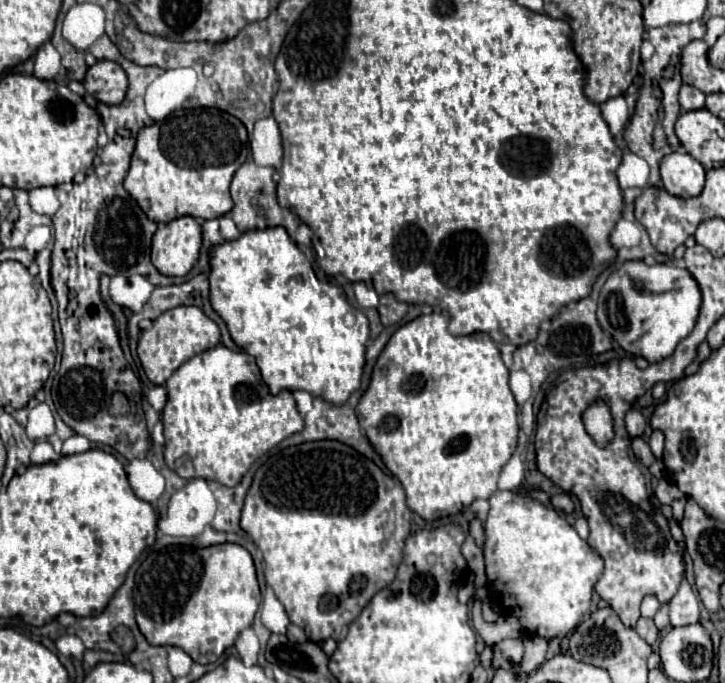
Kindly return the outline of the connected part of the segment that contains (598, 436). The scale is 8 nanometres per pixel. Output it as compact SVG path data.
M606 403L590 405L586 409L584 423L586 423L586 431L590 431L590 435L594 435L596 443L608 443L610 441L612 419L610 419L610 411L608 411Z

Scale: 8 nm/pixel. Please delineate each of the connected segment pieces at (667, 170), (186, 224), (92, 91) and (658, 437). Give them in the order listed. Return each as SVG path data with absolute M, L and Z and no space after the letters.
M670 153L660 161L662 185L670 195L694 197L704 187L704 167L688 153Z
M194 217L160 223L152 237L152 263L162 275L188 275L198 259L202 229Z
M98 61L88 67L82 81L88 95L106 105L118 105L128 89L128 79L122 67L114 61Z
M654 431L652 435L650 435L650 449L652 449L652 453L660 459L662 457L662 449L664 449L664 435L660 433L660 431Z

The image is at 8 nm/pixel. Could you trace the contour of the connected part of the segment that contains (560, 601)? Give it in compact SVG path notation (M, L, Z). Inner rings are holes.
M496 491L490 497L490 511L484 531L484 559L490 595L502 613L514 615L528 635L554 639L572 633L580 619L590 611L592 589L602 575L602 559L588 547L586 541L578 537L576 529L562 515L558 515L554 507L534 503L530 497L518 499L514 491Z

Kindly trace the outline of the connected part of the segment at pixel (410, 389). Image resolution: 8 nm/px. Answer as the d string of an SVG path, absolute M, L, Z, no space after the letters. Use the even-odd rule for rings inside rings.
M430 313L430 315L420 315L414 321L402 325L386 343L386 347L382 349L374 369L372 369L372 379L368 389L364 391L364 395L360 397L358 405L356 405L356 415L358 415L358 423L362 419L362 429L368 437L368 441L372 443L372 447L376 449L376 453L380 455L380 459L384 461L384 465L388 467L388 471L398 477L398 481L402 483L404 491L406 491L406 505L408 509L412 509L414 513L418 513L422 519L426 521L434 521L434 519L442 519L448 515L458 513L464 507L470 507L474 499L488 499L496 489L498 489L498 477L500 471L504 467L504 463L512 457L512 453L516 451L518 445L518 405L514 401L514 395L508 387L508 369L500 357L500 351L496 347L496 343L490 339L490 335L486 333L474 333L474 335L466 335L466 337L456 337L448 331L448 317L442 313Z

